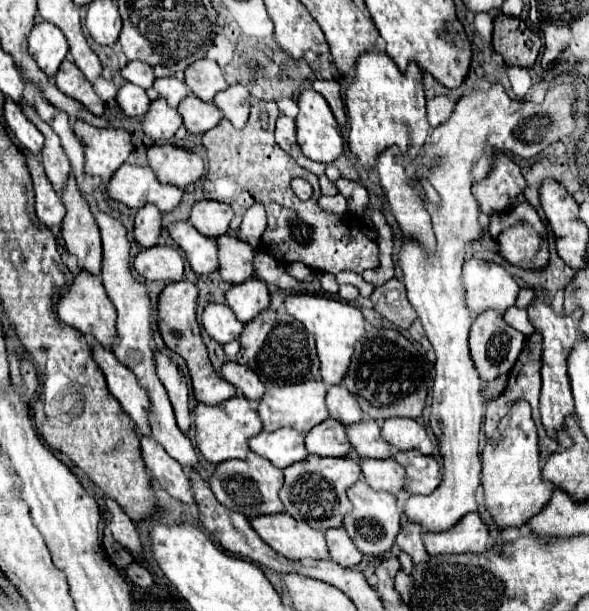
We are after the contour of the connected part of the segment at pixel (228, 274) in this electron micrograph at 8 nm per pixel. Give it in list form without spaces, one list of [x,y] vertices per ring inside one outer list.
[[[234,233],[222,235],[218,241],[218,259],[220,259],[220,275],[224,281],[238,285],[244,279],[254,275],[254,249],[240,241]]]

